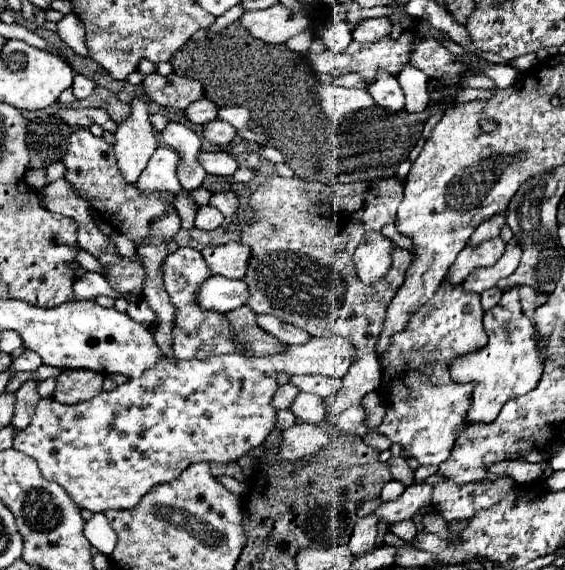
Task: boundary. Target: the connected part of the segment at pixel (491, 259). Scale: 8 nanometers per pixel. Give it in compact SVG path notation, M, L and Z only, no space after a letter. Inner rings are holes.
M497 236L479 246L467 246L459 252L455 264L449 268L451 284L461 284L471 270L481 266L493 266L505 252L505 242Z

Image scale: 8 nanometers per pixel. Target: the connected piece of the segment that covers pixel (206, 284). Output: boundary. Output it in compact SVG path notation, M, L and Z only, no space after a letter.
M211 276L209 280L203 280L197 286L195 304L201 306L203 310L213 310L213 312L225 314L237 306L243 306L247 296L249 296L247 288L241 280Z

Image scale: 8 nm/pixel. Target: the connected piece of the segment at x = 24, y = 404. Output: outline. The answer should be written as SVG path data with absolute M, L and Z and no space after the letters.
M27 380L17 390L17 414L11 420L11 424L17 430L25 428L33 418L33 412L37 408L39 400L41 400L41 394L37 392L37 386L39 386L39 380Z

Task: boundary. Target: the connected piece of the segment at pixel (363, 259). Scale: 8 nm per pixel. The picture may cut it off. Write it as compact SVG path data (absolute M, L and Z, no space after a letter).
M369 234L355 254L357 276L363 282L381 280L391 264L391 248L393 242L383 234Z

